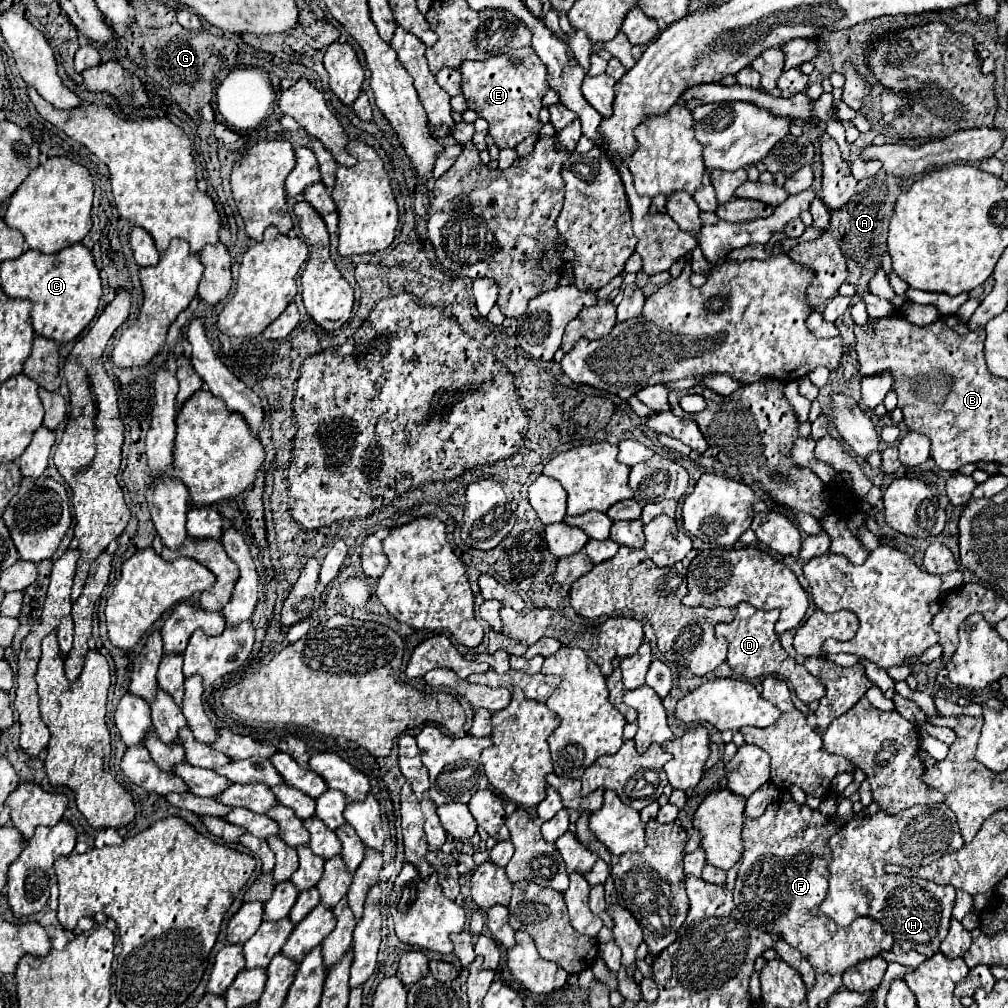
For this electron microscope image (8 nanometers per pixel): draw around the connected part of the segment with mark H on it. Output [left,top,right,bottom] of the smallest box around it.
[819,804,963,956]

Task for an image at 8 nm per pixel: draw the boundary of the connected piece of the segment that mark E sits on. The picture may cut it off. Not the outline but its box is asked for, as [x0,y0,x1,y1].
[461,46,549,150]

